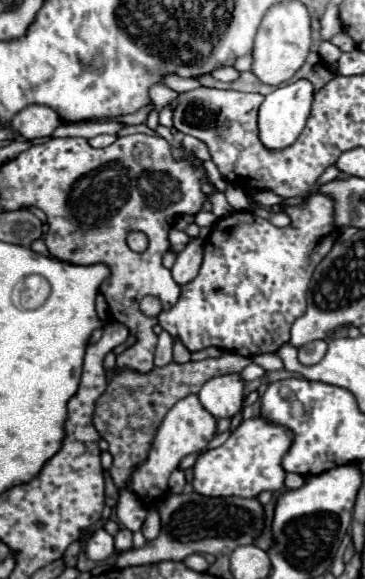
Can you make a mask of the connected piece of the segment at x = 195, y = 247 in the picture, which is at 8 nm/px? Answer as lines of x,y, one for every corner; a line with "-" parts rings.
194,238
190,240
182,252
178,252
176,262
172,266
172,278
182,286
196,278
200,266
202,266
202,240

